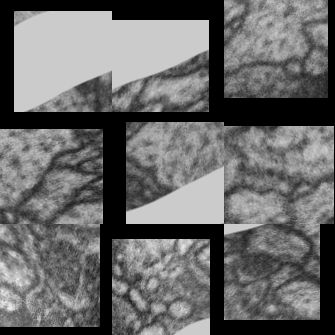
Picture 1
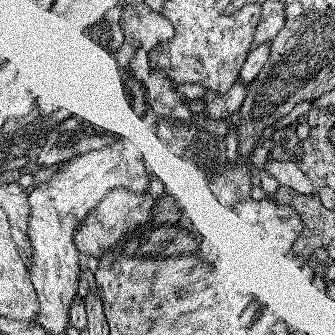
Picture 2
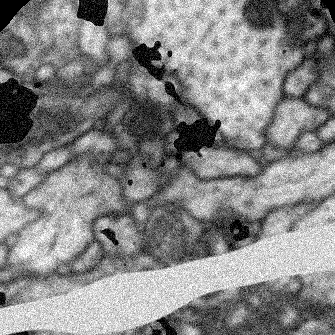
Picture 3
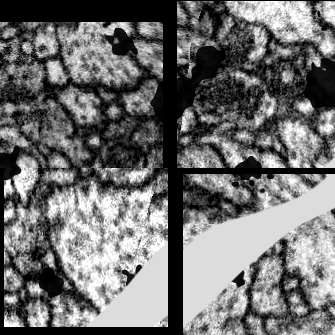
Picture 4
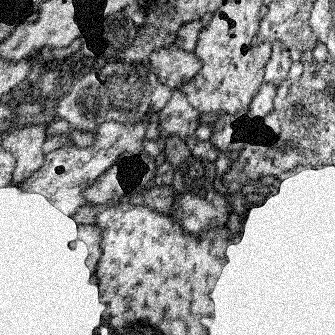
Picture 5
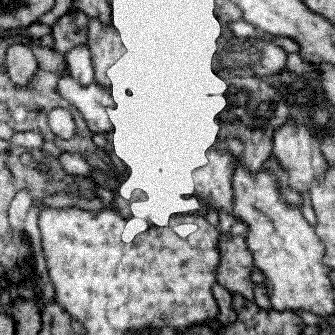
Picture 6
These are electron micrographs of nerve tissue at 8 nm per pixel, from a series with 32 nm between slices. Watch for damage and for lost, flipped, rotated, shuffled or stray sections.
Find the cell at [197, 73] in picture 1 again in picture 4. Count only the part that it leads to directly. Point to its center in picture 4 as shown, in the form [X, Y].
[85, 106]

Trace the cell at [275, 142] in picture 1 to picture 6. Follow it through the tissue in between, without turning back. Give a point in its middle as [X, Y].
[287, 253]

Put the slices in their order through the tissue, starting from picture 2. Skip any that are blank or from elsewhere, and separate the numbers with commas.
2, 3, 5, 4, 6, 1

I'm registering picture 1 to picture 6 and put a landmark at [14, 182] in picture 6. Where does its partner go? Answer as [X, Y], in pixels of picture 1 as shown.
[164, 256]

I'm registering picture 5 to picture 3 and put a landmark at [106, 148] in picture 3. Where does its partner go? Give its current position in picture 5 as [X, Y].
[217, 137]

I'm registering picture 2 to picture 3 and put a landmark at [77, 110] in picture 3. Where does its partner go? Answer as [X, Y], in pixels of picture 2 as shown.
[259, 116]

